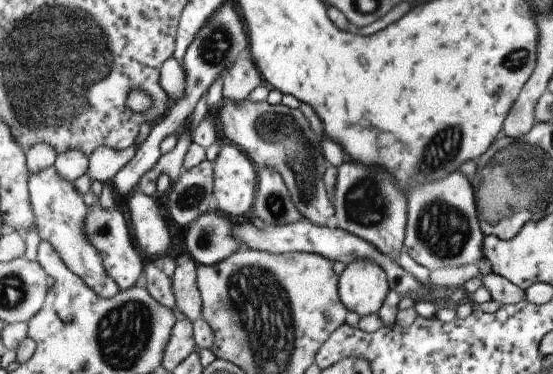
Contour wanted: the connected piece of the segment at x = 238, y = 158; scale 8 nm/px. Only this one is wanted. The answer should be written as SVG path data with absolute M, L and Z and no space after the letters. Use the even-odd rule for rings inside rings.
M225 143L219 159L215 161L215 207L229 217L243 217L247 215L255 201L257 201L257 165L233 143Z

